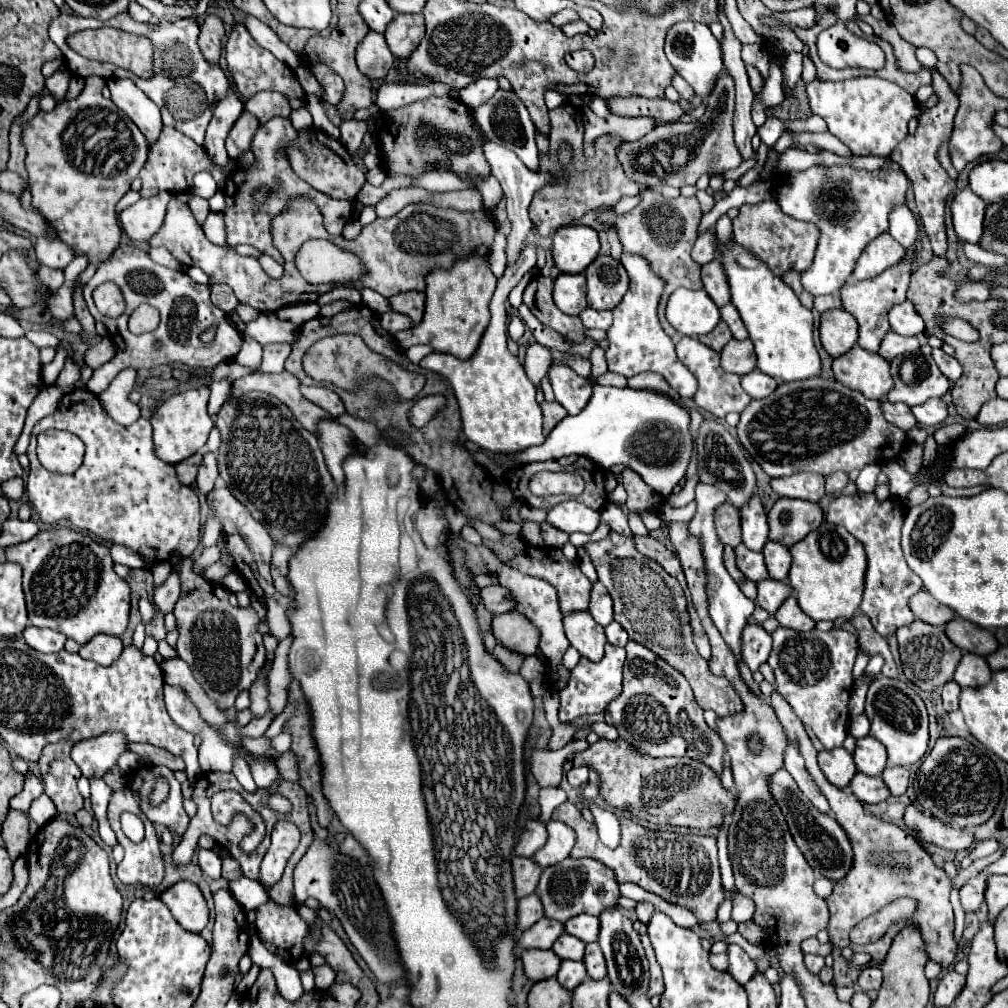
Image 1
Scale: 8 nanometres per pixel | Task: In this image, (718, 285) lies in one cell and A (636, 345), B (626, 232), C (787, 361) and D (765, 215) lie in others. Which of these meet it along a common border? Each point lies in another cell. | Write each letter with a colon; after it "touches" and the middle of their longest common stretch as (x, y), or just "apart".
A: apart
B: touches (701, 278)
C: touches (726, 278)
D: apart

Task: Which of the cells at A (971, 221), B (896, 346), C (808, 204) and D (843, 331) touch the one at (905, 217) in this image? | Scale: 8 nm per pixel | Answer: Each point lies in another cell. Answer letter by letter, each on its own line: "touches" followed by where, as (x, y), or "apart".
A: apart
B: apart
C: touches (889, 213)
D: apart

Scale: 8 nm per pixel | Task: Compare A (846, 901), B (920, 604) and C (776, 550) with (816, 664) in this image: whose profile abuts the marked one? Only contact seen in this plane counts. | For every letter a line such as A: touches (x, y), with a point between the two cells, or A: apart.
A: touches (790, 707)
B: apart
C: apart

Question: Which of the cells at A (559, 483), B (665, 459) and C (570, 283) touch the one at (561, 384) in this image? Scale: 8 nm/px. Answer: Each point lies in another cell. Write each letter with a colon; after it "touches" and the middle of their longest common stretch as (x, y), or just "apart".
A: apart
B: touches (586, 402)
C: apart

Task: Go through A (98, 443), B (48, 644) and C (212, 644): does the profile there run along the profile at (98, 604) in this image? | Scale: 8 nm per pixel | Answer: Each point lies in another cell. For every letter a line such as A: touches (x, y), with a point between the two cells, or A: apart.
A: touches (89, 533)
B: touches (50, 629)
C: apart

